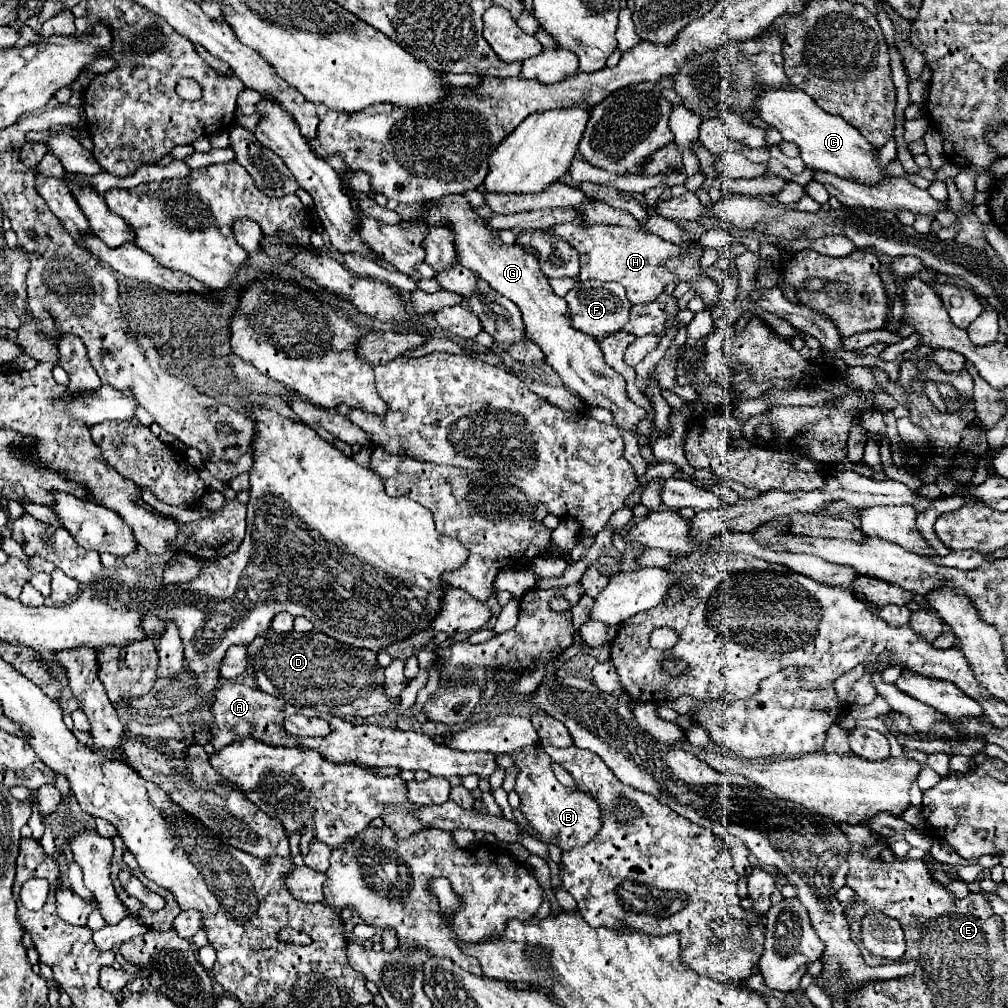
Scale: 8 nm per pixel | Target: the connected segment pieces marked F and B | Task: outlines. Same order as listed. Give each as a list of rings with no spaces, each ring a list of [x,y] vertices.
[[[587,280],[575,284],[573,290],[565,296],[569,310],[571,310],[571,320],[573,326],[593,338],[605,338],[609,334],[621,332],[623,326],[629,322],[629,310],[631,304],[625,296],[625,288],[617,282],[601,282],[601,280]]]
[[[533,744],[521,752],[509,752],[509,756],[519,770],[515,792],[521,798],[521,812],[529,820],[531,828],[535,828],[537,836],[547,844],[557,844],[561,850],[585,846],[601,828],[601,810],[597,802],[581,790],[561,786],[551,770],[551,758],[541,750],[541,746]]]

